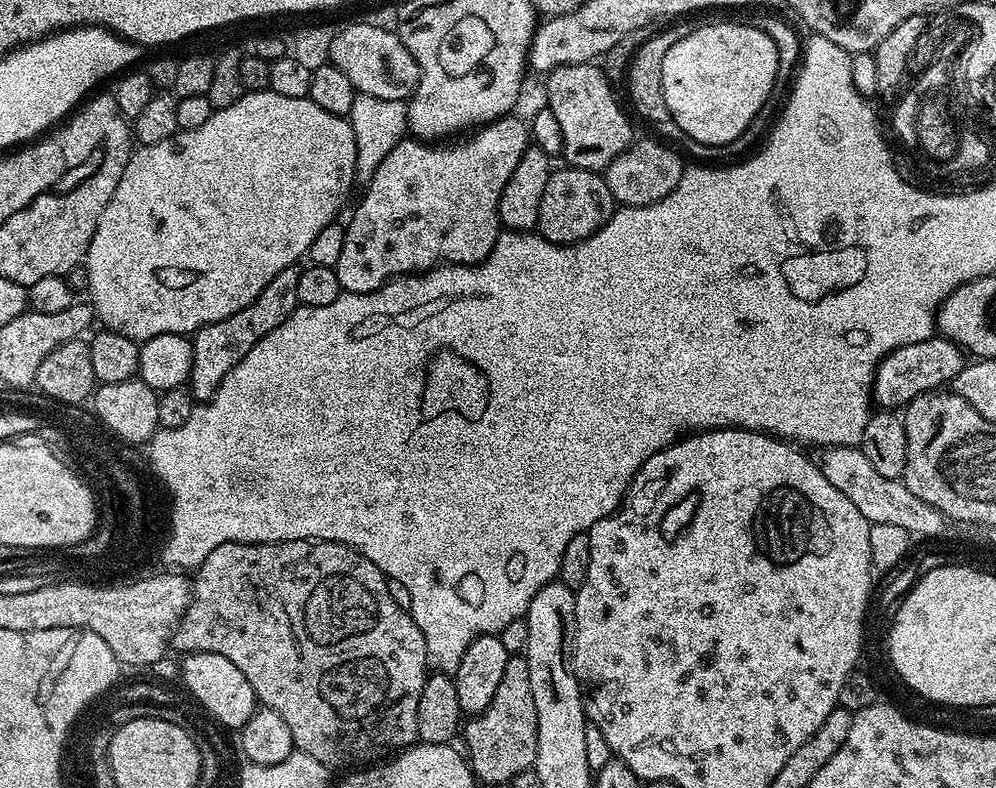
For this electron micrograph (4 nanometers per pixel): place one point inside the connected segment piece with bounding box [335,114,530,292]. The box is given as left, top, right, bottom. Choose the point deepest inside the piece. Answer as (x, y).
(429, 203)

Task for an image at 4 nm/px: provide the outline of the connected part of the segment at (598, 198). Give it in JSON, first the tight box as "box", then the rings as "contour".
{"box":[538,166,617,244],"contour":[[[571,166],[557,167],[552,173],[550,182],[546,182],[546,191],[542,193],[542,206],[540,207],[540,222],[538,225],[539,235],[545,236],[555,244],[577,244],[579,240],[585,240],[593,236],[610,219],[617,207],[617,202],[610,192],[610,187],[607,186],[600,172],[591,172],[585,168]]]}

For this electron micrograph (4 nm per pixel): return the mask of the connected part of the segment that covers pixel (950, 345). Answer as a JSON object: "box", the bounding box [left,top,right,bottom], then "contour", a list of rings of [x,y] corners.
{"box":[872,334,966,409],"contour":[[[933,334],[922,342],[910,342],[910,346],[896,348],[880,359],[872,376],[872,398],[881,409],[903,409],[915,396],[934,392],[951,385],[954,377],[964,369],[966,353],[953,340]]]}

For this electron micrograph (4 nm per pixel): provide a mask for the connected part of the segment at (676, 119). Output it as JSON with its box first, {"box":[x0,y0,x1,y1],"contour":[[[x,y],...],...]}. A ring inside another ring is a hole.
{"box":[662,23,778,144],"contour":[[[755,23],[752,24],[704,24],[701,28],[685,31],[684,36],[666,53],[662,62],[662,94],[666,98],[666,106],[671,123],[677,124],[686,135],[700,144],[733,144],[739,141],[740,135],[748,131],[750,122],[757,119],[765,111],[768,96],[774,86],[774,74],[778,74],[778,50],[773,40]]]}

